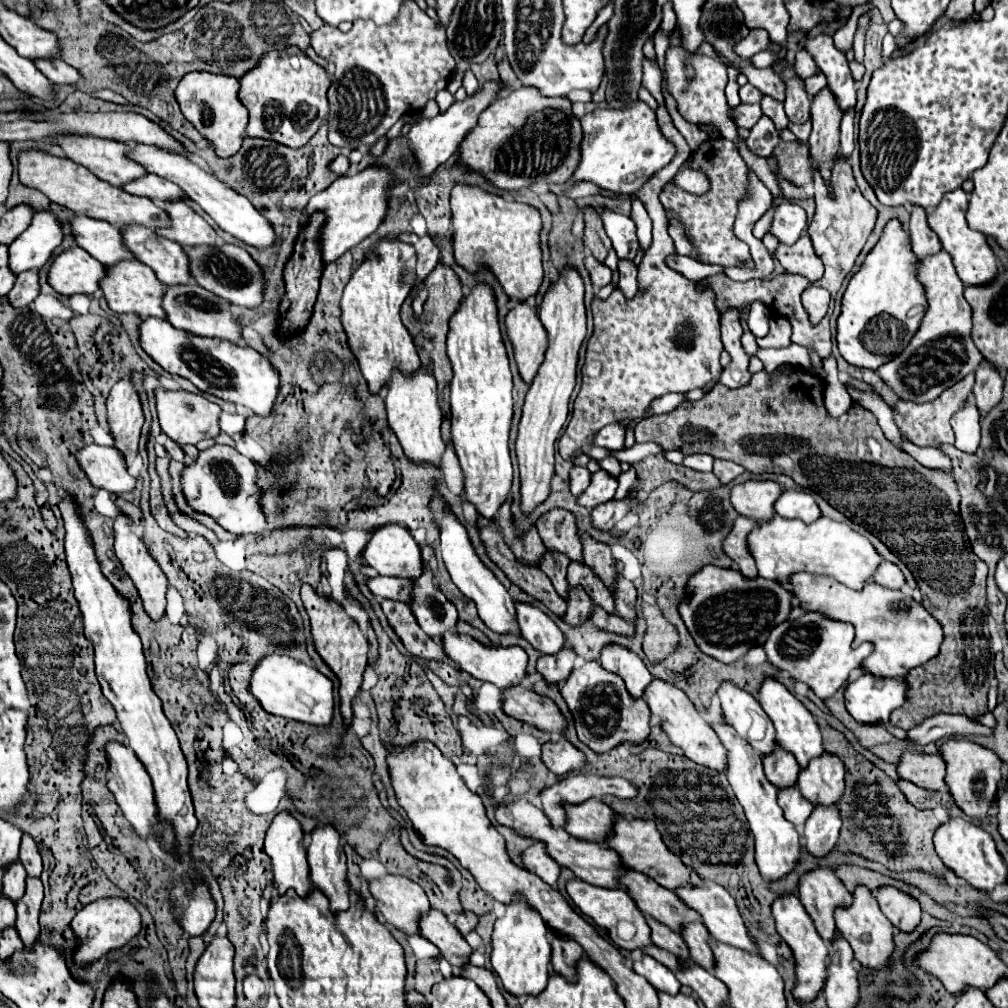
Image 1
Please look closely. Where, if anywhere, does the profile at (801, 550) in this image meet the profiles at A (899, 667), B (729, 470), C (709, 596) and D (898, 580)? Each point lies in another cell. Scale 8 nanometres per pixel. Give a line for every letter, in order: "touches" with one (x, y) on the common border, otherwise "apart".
A: touches (829, 577)
B: apart
C: touches (773, 579)
D: touches (875, 570)

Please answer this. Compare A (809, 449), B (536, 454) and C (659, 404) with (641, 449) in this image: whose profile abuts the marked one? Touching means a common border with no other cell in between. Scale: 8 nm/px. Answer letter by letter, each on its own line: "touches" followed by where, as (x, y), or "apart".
A: touches (654, 442)
B: apart
C: apart

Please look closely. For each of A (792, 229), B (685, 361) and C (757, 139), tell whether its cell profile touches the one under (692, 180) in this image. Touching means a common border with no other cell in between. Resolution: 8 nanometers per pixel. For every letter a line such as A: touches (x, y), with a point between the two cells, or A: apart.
A: apart
B: touches (677, 170)
C: apart

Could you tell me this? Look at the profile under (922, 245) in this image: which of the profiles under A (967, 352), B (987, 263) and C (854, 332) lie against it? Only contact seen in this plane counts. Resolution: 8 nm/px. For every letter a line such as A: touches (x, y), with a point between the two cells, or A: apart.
A: touches (931, 254)
B: touches (933, 230)
C: touches (911, 247)

